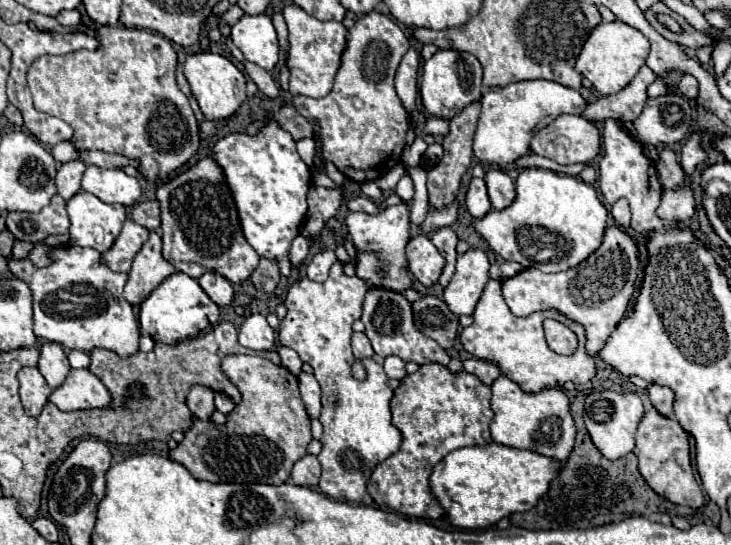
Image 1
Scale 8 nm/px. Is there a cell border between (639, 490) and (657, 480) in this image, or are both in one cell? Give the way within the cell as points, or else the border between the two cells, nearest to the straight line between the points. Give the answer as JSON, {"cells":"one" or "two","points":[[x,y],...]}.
{"cells":"two","points":[[633,453],[638,459],[640,474],[642,474],[648,486],[656,494],[667,498],[674,504],[690,507],[697,512]]}

